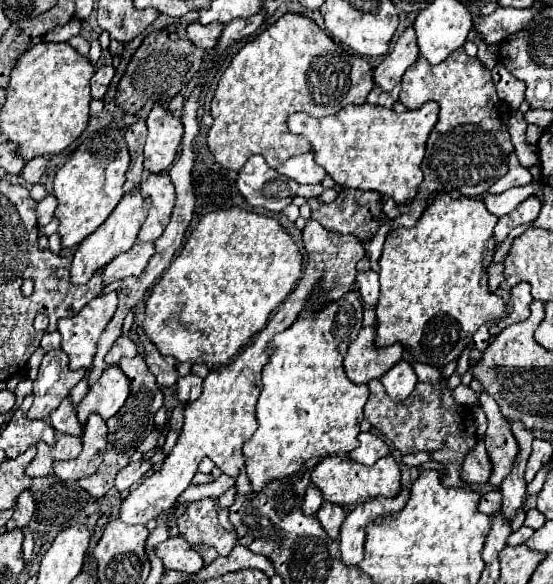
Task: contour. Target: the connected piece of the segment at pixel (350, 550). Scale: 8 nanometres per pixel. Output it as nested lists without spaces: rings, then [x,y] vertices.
[[[402,487],[402,491],[392,497],[376,497],[372,501],[364,501],[356,505],[344,519],[340,527],[340,553],[344,563],[358,565],[364,559],[364,541],[366,541],[366,527],[378,519],[386,519],[392,513],[398,513],[404,509],[406,501],[410,497],[410,489]]]

